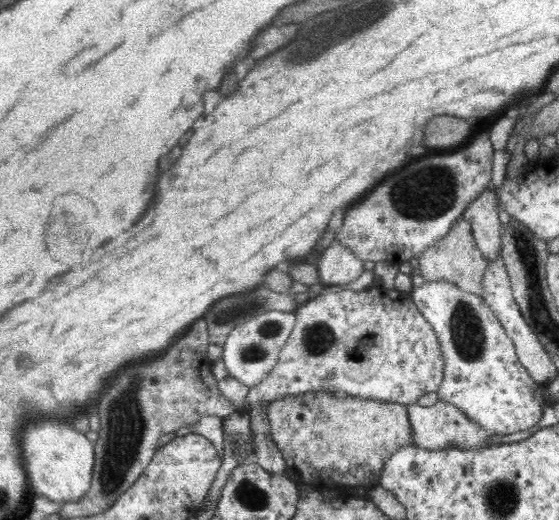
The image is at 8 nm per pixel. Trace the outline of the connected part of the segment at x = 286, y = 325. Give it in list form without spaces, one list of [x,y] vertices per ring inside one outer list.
[[[267,311],[267,313],[251,317],[247,323],[235,327],[222,345],[224,349],[222,359],[228,375],[249,388],[255,387],[257,383],[263,383],[276,366],[279,352],[287,343],[295,322],[294,312]]]

